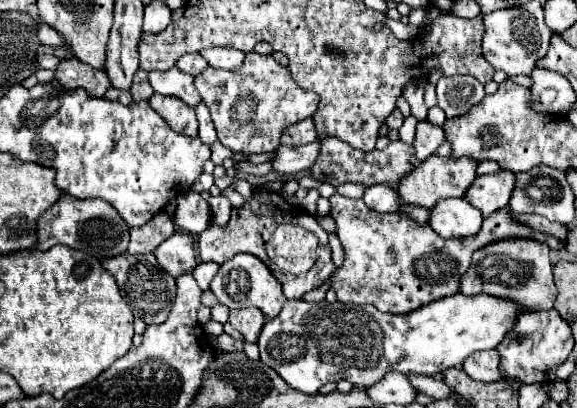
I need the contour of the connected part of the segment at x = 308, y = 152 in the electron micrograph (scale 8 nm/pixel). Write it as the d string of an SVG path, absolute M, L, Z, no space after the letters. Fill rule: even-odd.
M319 141L301 147L279 147L273 159L273 171L277 173L297 173L307 171L319 157Z

